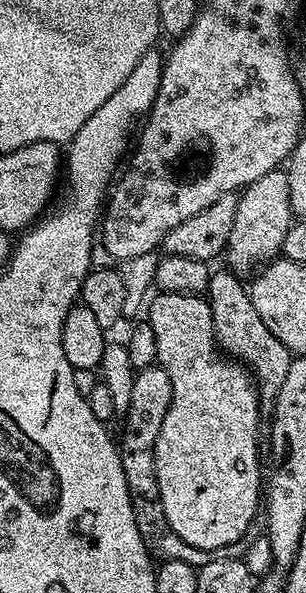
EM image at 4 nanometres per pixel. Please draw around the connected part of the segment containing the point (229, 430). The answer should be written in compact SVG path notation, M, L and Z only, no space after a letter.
M164 291L158 295L150 297L145 320L153 326L153 335L157 337L158 367L171 364L169 378L174 406L165 414L165 422L161 422L161 430L157 434L157 486L165 506L165 518L172 530L189 542L189 546L214 554L218 548L244 539L248 535L247 527L255 520L255 511L261 508L259 394L252 373L242 363L224 359L221 355L215 339L211 306L202 295Z

